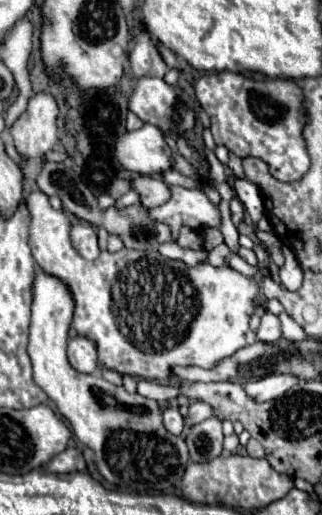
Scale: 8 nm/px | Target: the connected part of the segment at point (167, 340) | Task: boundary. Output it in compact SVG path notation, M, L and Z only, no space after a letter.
M33 190L31 196L27 198L27 208L31 212L31 228L29 228L29 246L31 246L31 252L33 252L33 258L35 262L49 274L53 276L59 276L73 292L75 296L75 314L73 314L73 328L81 334L81 336L87 336L89 340L93 340L97 344L97 352L99 352L99 362L103 368L109 368L109 370L117 370L119 374L131 374L131 376L139 376L139 378L149 378L149 380L163 380L167 378L167 372L169 372L169 366L201 366L201 368L209 368L209 366L215 366L221 358L227 358L229 354L235 354L241 346L247 344L247 332L249 332L249 318L251 314L255 312L255 306L257 306L257 300L261 298L261 282L269 276L269 268L265 266L259 266L257 274L255 276L243 276L241 272L233 270L233 268L227 268L227 264L223 266L211 266L209 262L199 262L195 268L187 266L185 262L181 260L171 260L171 258L165 258L163 254L155 252L155 250L149 250L149 252L139 252L139 250L119 250L115 254L111 252L101 252L95 260L83 260L71 246L69 242L69 222L65 220L65 212L57 212L51 208L49 204L49 198L45 198L45 194L41 194L41 190Z

